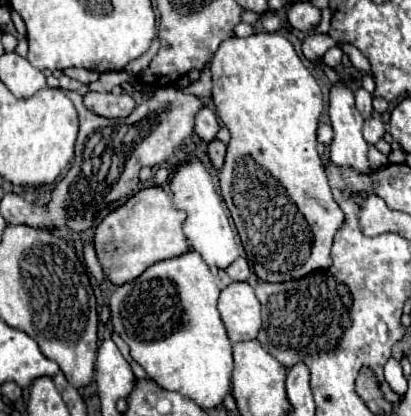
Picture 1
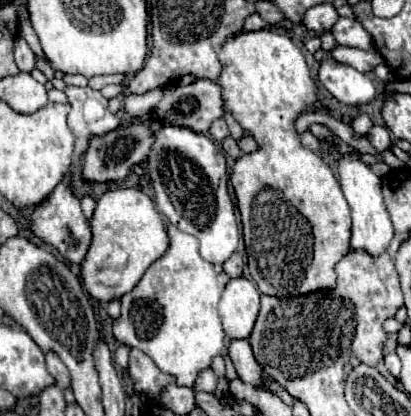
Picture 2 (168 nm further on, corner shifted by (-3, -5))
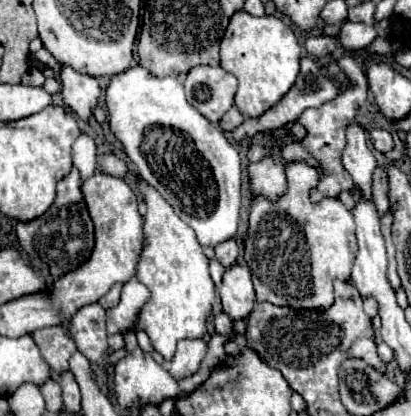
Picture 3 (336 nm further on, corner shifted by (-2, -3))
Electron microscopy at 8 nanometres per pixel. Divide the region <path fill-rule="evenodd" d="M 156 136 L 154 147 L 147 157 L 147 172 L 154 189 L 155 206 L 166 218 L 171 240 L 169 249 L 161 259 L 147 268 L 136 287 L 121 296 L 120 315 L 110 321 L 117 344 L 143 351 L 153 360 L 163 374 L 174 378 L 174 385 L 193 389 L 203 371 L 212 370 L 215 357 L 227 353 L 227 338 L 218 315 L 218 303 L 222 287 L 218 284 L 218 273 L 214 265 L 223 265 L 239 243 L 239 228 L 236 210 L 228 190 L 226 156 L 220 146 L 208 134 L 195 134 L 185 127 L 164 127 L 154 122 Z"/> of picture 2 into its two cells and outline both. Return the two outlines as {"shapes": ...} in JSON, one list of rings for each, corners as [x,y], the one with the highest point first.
{"shapes":[[[[158,122],[152,125],[156,140],[146,166],[155,206],[168,224],[199,240],[204,261],[223,265],[235,254],[239,243],[237,212],[229,195],[225,154],[208,134],[195,134],[185,127],[164,127]]],[[[167,224],[167,230],[171,240],[169,249],[161,259],[147,268],[133,290],[118,299],[120,315],[111,320],[110,324],[117,344],[143,351],[163,374],[174,378],[174,385],[193,389],[199,375],[203,371],[212,370],[213,359],[227,353],[227,338],[218,315],[218,303],[223,289],[218,284],[218,273],[213,270],[214,265],[201,258],[199,240],[171,224]]]]}

